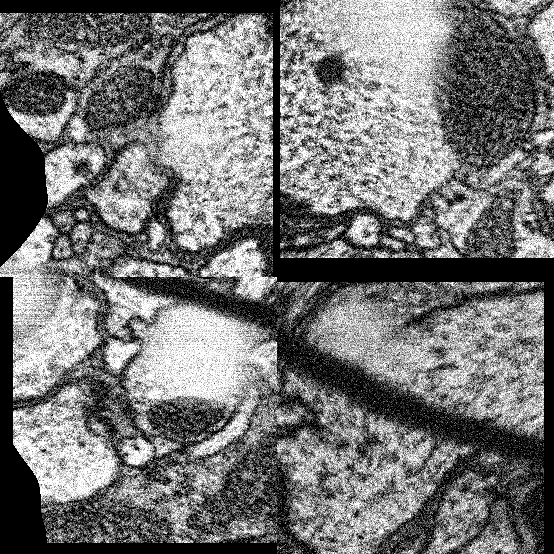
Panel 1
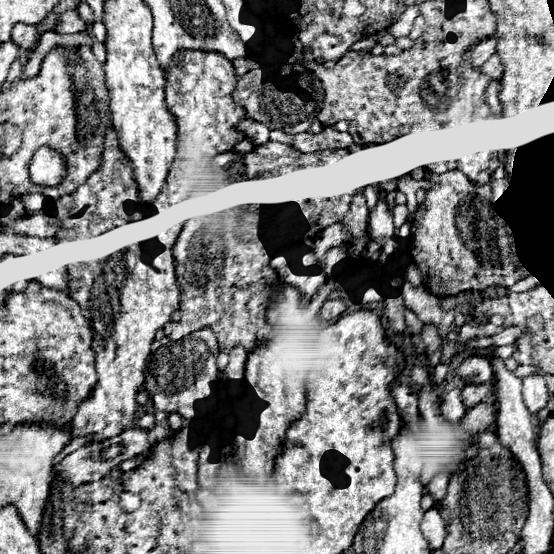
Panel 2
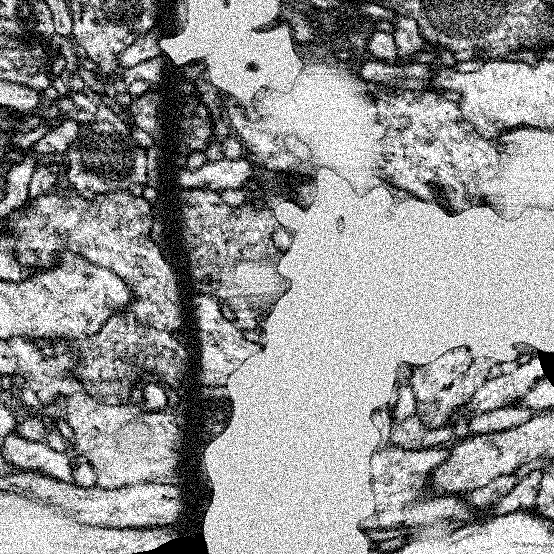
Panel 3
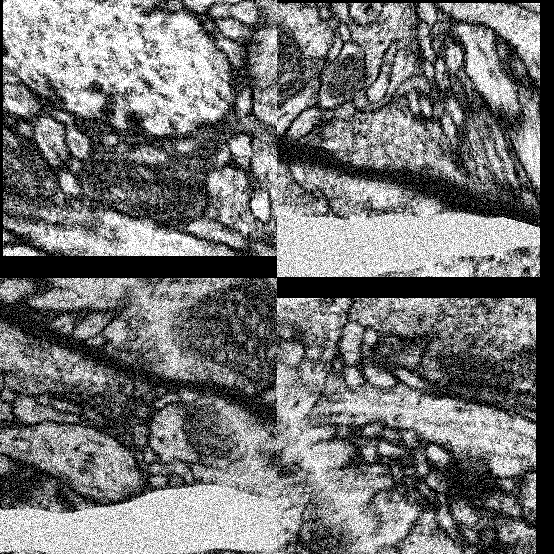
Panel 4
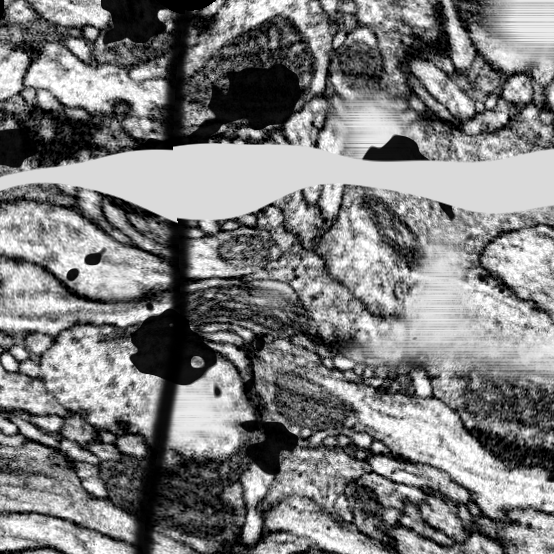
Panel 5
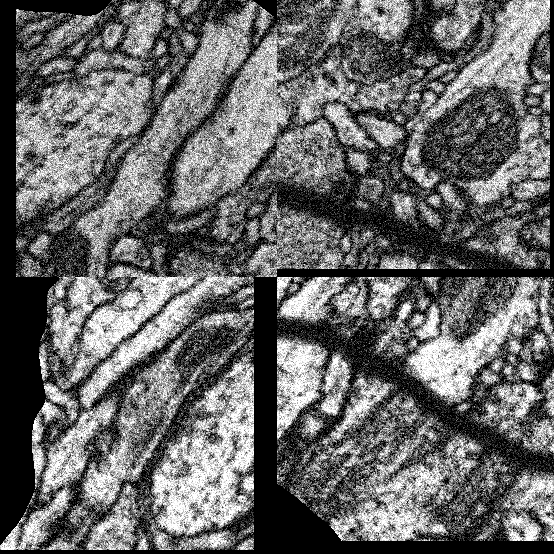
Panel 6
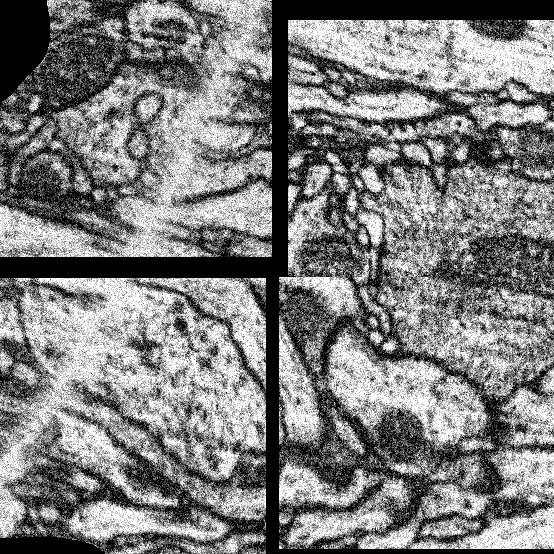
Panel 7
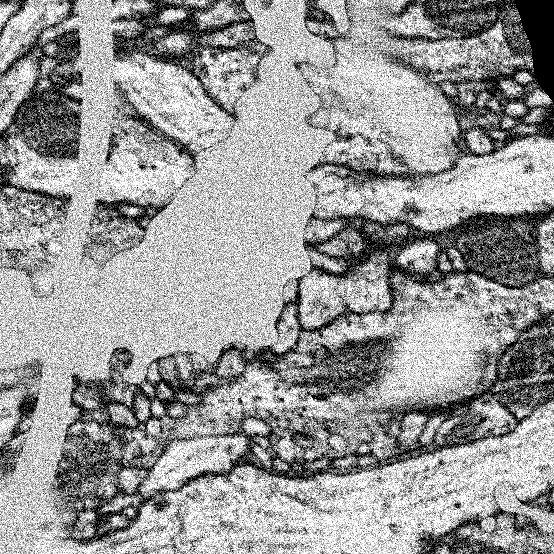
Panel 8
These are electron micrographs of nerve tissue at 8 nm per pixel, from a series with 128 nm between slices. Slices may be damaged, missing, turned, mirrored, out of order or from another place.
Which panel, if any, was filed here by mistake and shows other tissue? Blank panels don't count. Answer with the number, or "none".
1

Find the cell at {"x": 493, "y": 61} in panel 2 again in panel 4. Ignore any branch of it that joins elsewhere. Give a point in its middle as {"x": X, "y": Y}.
{"x": 427, "y": 551}

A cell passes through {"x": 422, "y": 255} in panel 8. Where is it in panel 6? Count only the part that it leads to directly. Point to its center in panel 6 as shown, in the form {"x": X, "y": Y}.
{"x": 129, "y": 249}

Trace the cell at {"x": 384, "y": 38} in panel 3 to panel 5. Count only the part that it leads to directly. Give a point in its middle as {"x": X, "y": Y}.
{"x": 106, "y": 453}

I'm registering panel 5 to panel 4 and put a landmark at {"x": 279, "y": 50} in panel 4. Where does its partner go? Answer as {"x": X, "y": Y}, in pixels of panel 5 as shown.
{"x": 286, "y": 43}

